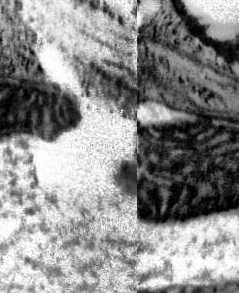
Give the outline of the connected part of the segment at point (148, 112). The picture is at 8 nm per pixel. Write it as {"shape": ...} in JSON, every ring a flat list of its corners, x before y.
{"shape":[[140,101,138,111,136,111,138,125,148,131,148,127,162,129,162,127,172,127,172,125,184,125,184,123,194,123,200,117,188,111,180,111,174,107,168,107,166,103,160,101]]}

